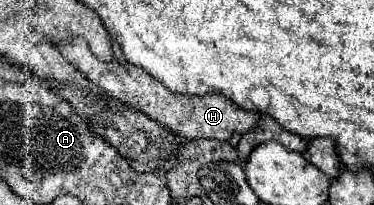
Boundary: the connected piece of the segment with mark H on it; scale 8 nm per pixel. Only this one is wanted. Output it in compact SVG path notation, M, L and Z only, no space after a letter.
M65 39L65 41L57 41L57 49L61 51L61 55L75 65L77 71L81 71L91 83L95 83L103 93L109 93L111 97L119 99L121 103L125 103L127 107L133 107L135 111L145 113L147 117L155 119L159 125L167 127L169 131L173 131L175 135L185 137L187 141L193 139L229 139L235 131L245 133L249 129L253 129L257 125L259 113L255 111L245 111L241 109L237 103L233 103L231 99L227 99L225 95L181 95L181 93L171 93L165 85L161 85L157 79L153 79L147 71L143 71L137 65L123 65L119 61L101 61L97 59L85 39Z

